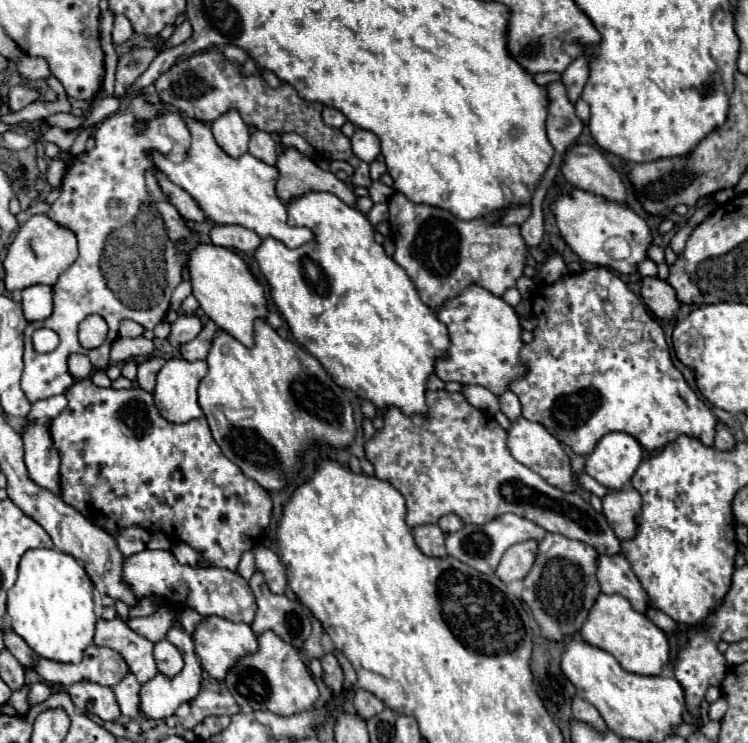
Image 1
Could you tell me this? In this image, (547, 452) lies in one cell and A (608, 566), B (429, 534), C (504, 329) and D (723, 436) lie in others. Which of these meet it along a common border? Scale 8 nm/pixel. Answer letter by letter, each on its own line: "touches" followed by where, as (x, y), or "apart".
A: apart
B: apart
C: apart
D: apart

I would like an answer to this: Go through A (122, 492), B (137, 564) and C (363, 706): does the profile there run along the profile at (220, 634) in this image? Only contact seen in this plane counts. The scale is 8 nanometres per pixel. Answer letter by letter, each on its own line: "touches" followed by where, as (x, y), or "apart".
A: apart
B: touches (227, 619)
C: apart

